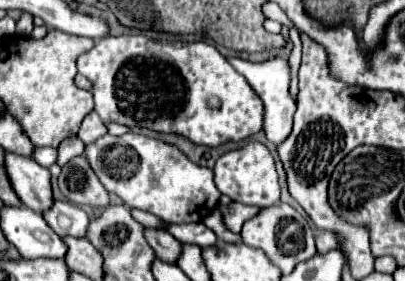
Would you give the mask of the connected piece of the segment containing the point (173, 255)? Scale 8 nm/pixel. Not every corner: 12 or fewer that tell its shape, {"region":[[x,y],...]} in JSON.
{"region":[[146,229],[158,259],[176,265],[182,243],[156,229]]}

